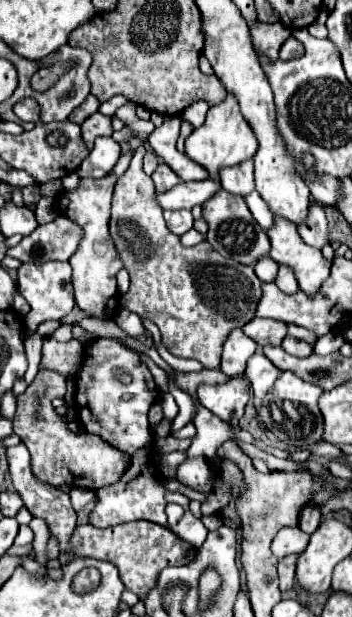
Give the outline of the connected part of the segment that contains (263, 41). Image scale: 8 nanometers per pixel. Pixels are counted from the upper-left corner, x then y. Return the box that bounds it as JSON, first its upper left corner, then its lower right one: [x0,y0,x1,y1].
[250,21,292,59]

